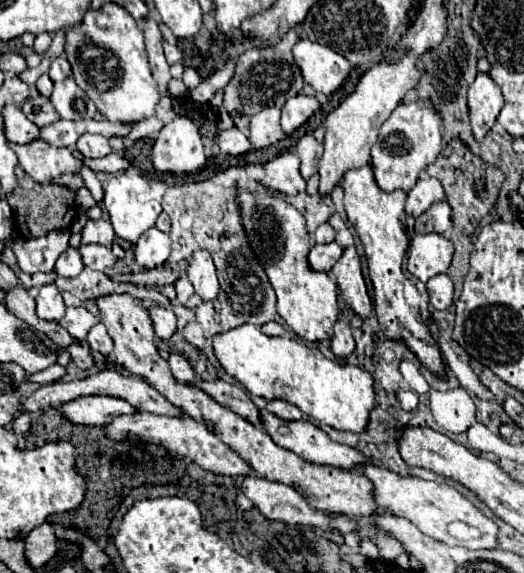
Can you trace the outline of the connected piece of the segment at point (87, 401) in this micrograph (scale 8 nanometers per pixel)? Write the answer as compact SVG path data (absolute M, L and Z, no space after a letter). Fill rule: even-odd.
M112 396L76 398L72 402L64 402L56 408L72 424L84 424L84 426L104 426L114 416L136 412L136 408L132 408L128 402L124 402L120 398L112 398Z

